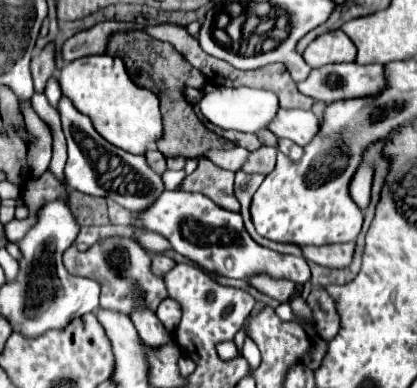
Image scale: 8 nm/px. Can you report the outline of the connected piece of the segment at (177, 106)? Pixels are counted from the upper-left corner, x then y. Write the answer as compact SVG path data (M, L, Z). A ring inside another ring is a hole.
M126 32L126 34L114 34L108 44L108 54L118 56L124 60L126 70L134 84L152 90L160 98L160 110L164 120L164 136L158 140L158 150L164 156L186 156L186 158L202 158L212 148L234 148L234 142L228 142L220 136L216 136L212 130L208 130L202 120L196 116L192 104L184 96L184 88L204 88L206 76L190 66L182 54L178 54L170 44L154 40L146 32Z

